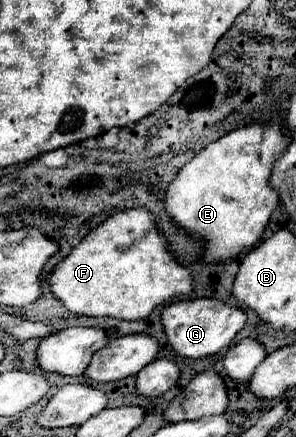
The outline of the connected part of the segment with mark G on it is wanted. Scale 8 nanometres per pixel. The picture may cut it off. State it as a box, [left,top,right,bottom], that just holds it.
[161,298,247,360]

